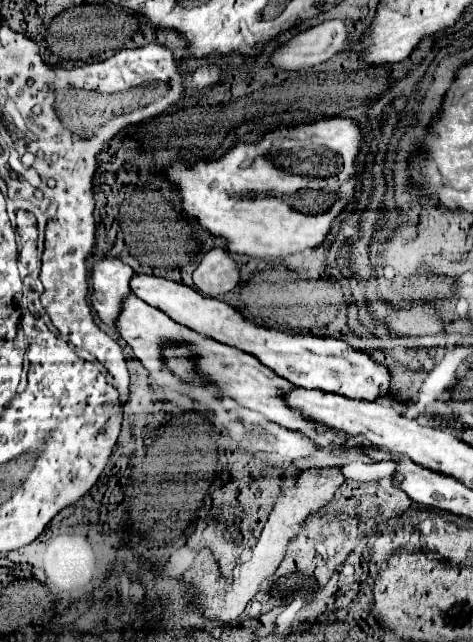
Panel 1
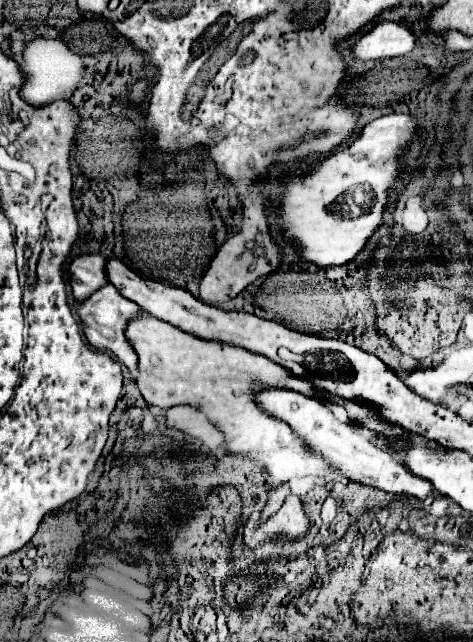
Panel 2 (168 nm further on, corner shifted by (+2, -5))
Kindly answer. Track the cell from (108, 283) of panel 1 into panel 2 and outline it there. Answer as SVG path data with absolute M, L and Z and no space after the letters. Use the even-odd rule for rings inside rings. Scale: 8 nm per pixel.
M80 254L68 264L70 286L76 300L88 298L106 284L106 258L100 254Z

